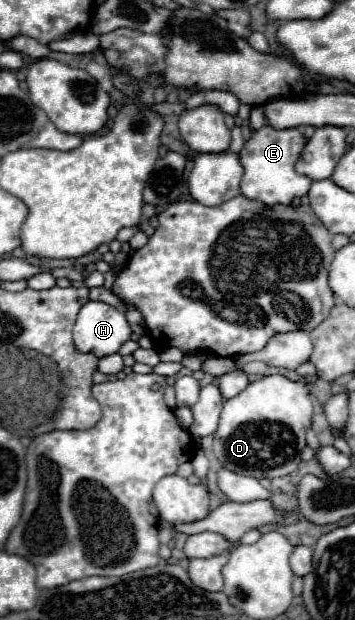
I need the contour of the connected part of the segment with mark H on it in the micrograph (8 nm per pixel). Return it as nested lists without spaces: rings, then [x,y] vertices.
[[[89,300],[73,326],[75,348],[83,354],[91,352],[97,358],[119,352],[121,344],[131,336],[131,326],[123,312],[105,302]]]

